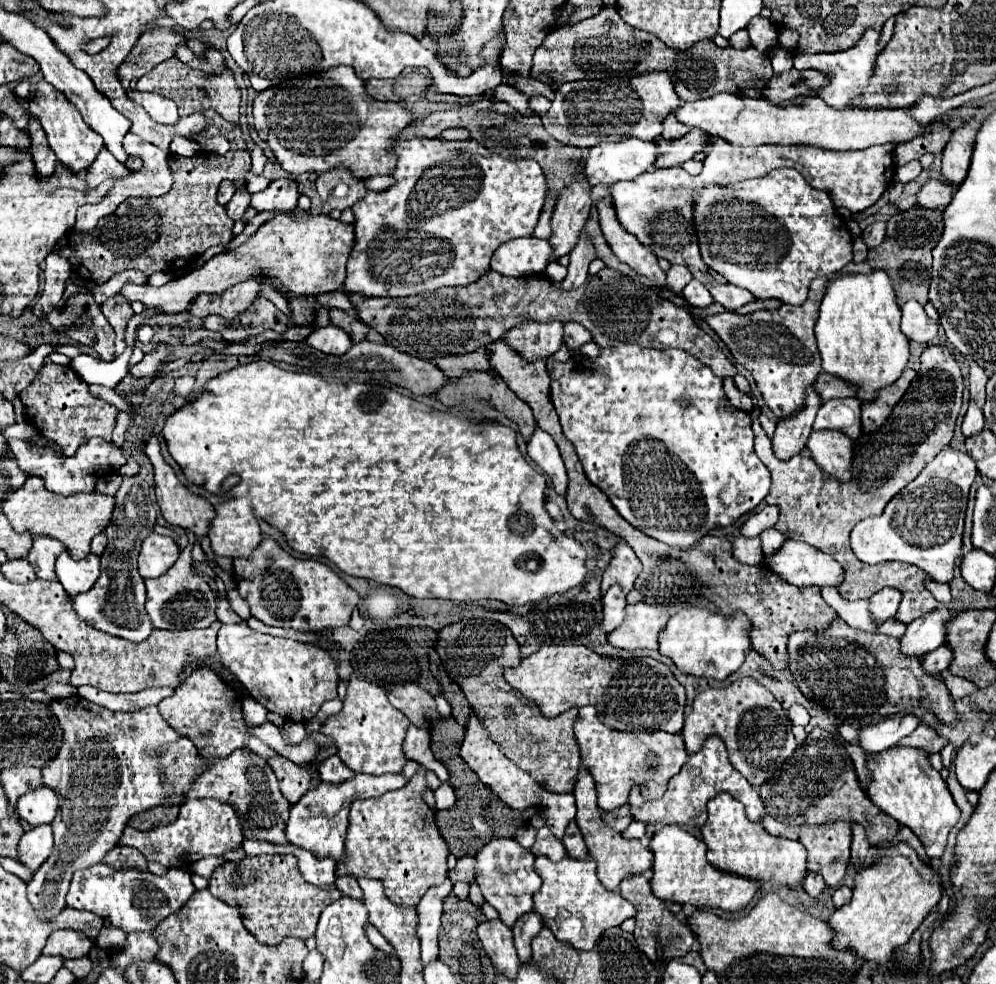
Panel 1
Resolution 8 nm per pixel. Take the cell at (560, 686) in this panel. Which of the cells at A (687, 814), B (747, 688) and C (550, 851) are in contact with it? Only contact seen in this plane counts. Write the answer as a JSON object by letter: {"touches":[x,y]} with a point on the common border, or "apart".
{"A":"apart","B":{"touches":[683,721]},"C":"apart"}

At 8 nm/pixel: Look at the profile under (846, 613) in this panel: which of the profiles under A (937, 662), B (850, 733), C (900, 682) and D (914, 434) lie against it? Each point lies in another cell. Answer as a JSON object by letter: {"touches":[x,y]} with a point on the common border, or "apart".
{"A":"apart","B":"apart","C":{"touches":[855,628]},"D":{"touches":[848,598]}}

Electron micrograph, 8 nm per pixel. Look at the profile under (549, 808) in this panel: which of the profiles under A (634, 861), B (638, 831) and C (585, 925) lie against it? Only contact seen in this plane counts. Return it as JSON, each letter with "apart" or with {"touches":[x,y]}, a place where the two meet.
{"A":{"touches":[575,805]},"B":"apart","C":"apart"}

